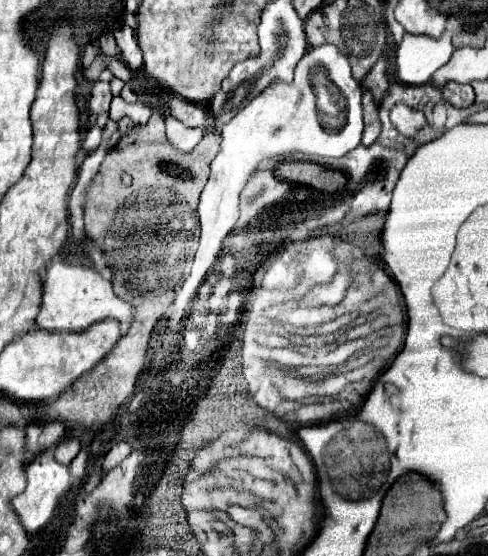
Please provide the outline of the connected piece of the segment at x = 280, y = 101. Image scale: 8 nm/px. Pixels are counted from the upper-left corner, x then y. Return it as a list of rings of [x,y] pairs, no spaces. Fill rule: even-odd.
[[[322,44],[308,50],[294,70],[292,82],[276,80],[256,98],[252,98],[230,122],[222,128],[222,144],[218,156],[212,160],[212,172],[208,184],[200,194],[200,246],[192,262],[190,280],[196,286],[212,270],[224,238],[234,230],[238,220],[238,196],[248,178],[258,170],[258,164],[266,158],[278,158],[288,154],[340,158],[360,144],[362,134],[362,92],[358,82],[350,74],[350,62],[332,44]],[[320,84],[330,84],[334,92],[340,92],[340,100],[326,100],[318,96]]]

